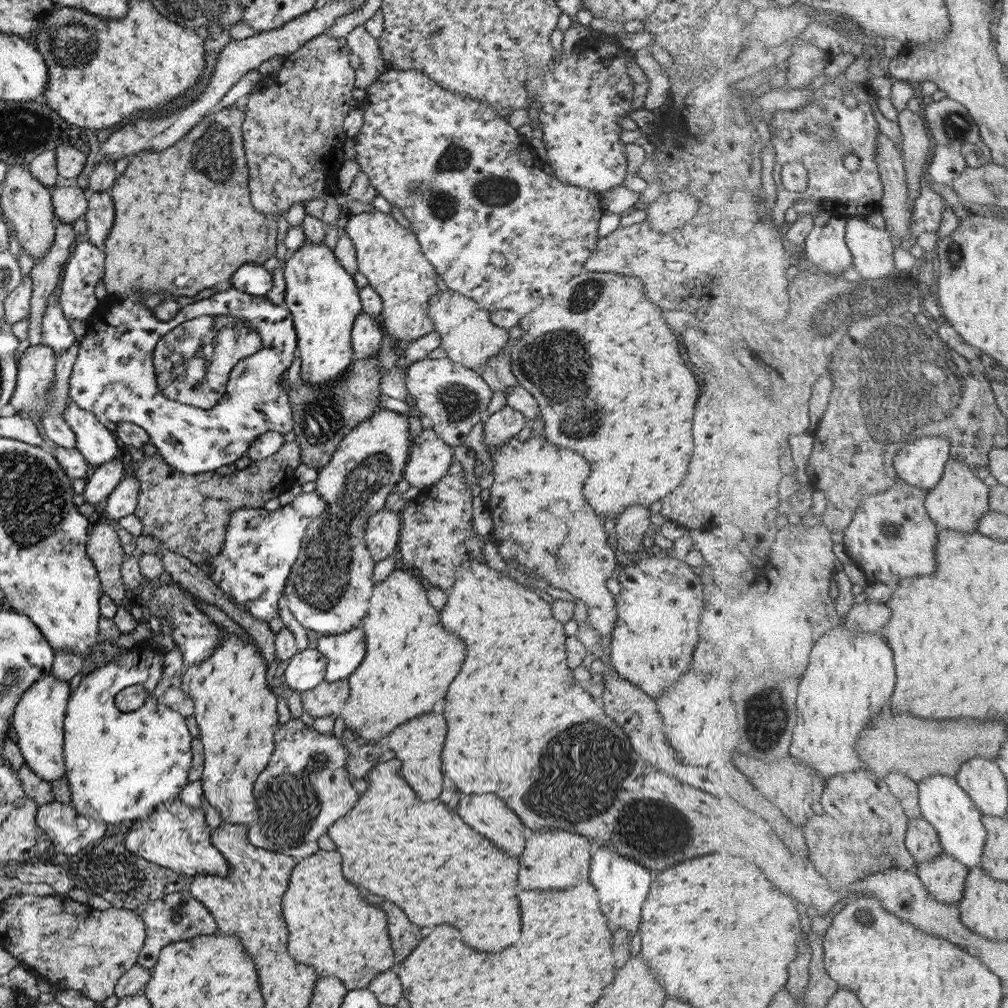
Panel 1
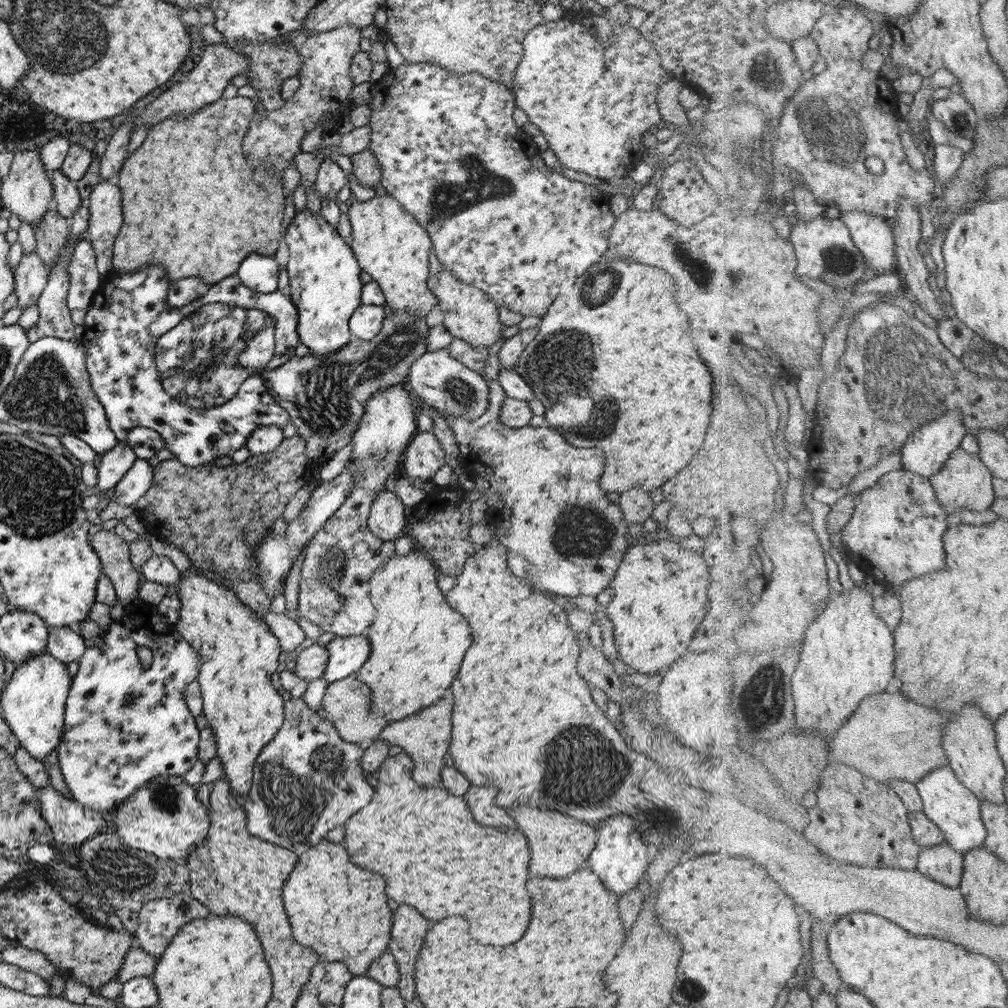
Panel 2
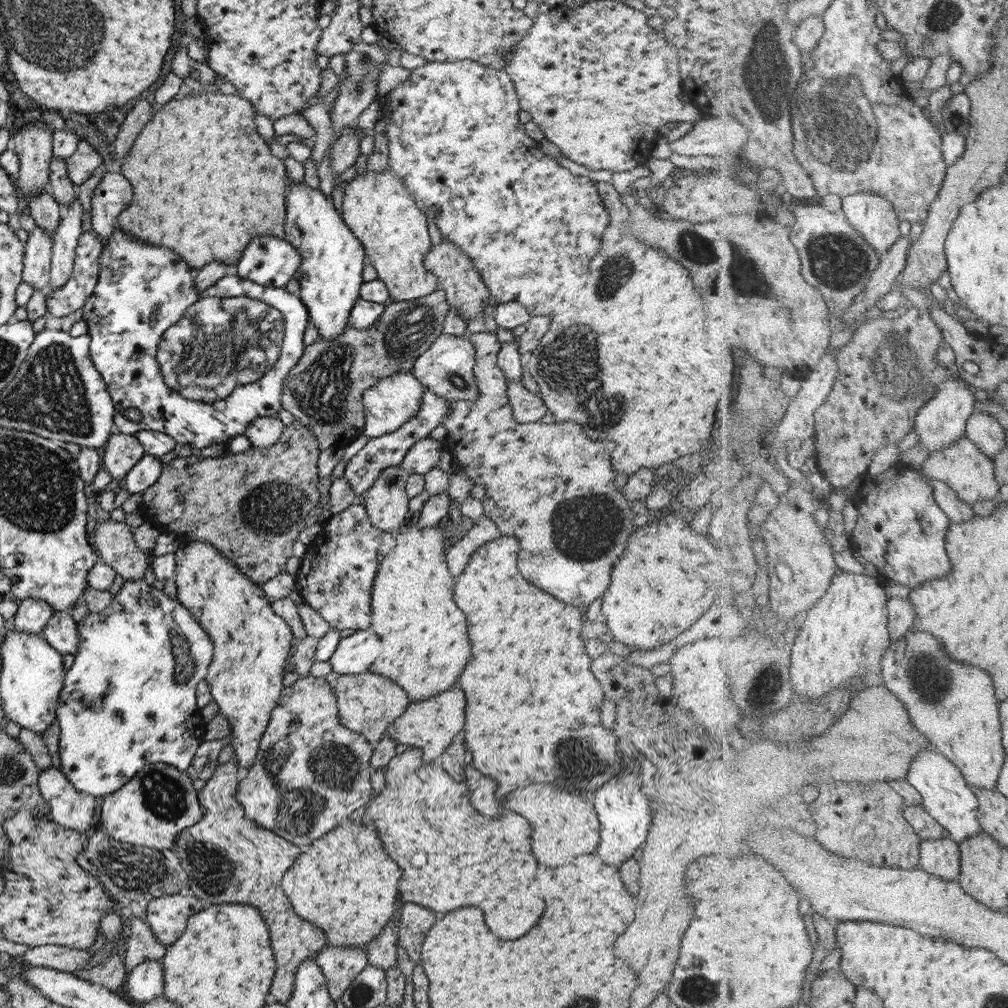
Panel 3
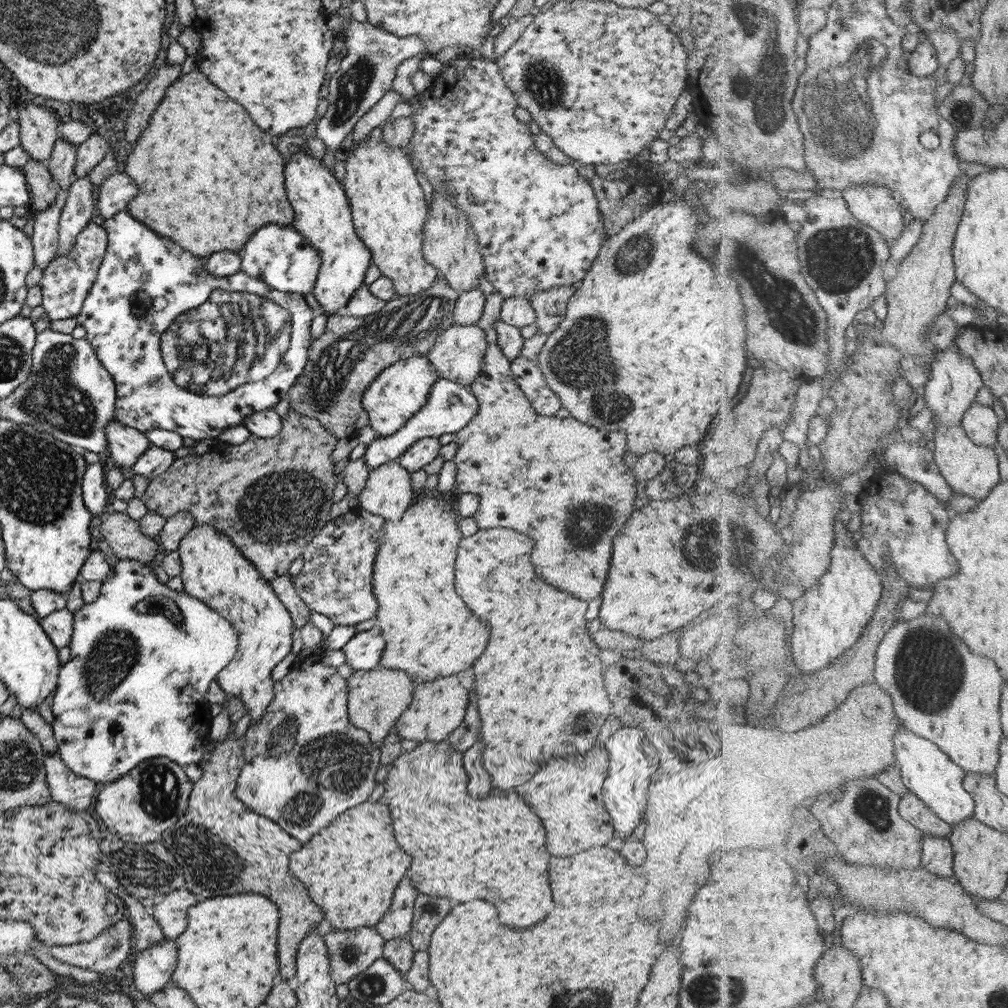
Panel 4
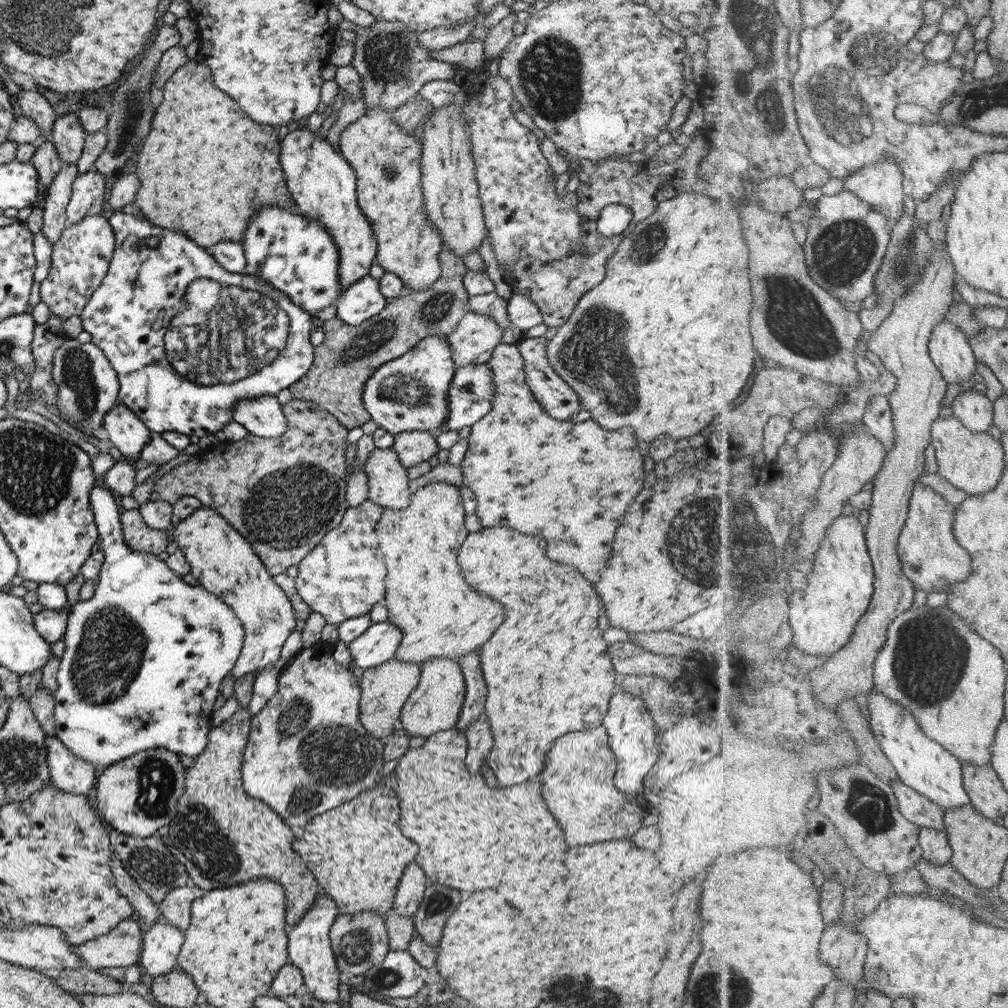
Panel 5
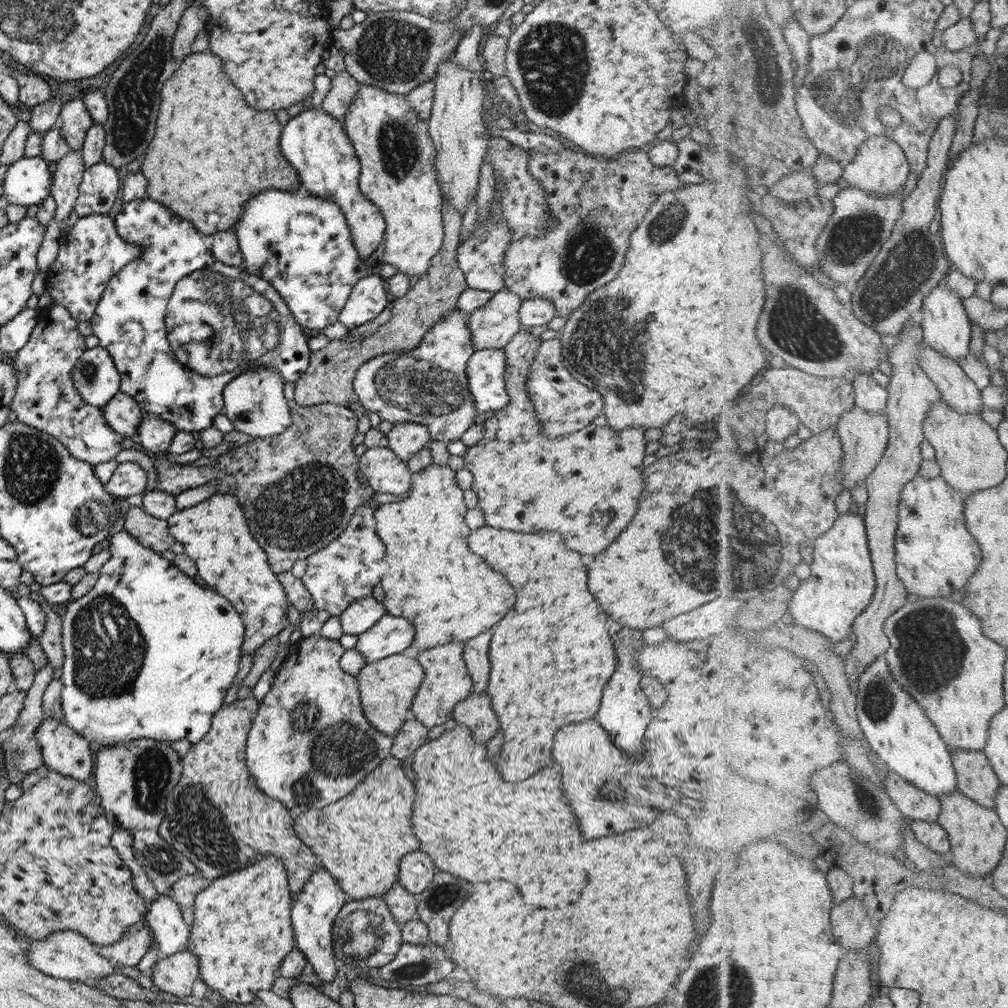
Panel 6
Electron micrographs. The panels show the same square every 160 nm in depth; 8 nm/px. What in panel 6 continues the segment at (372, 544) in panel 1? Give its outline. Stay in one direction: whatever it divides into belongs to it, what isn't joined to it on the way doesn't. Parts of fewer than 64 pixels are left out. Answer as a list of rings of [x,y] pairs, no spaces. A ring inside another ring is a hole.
[[[384,445],[368,448],[359,456],[358,463],[358,470],[374,493],[399,496],[410,489],[411,473],[406,461],[399,460],[390,448]]]

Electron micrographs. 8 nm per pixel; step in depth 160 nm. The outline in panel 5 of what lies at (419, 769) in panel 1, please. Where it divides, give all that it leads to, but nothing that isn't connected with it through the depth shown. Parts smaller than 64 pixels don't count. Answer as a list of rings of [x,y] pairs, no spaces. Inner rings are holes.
[[[435,657],[419,664],[420,679],[403,704],[398,725],[410,736],[427,738],[436,732],[454,728],[462,707],[465,685],[458,663],[449,657]]]

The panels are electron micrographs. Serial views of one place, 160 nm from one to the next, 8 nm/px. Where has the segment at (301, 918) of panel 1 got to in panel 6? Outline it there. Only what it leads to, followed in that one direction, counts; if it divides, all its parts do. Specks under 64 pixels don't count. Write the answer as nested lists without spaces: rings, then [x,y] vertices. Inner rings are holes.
[[[389,754],[350,793],[334,803],[298,814],[293,818],[292,827],[295,836],[314,854],[317,864],[331,874],[349,899],[381,897],[397,881],[401,856],[419,848],[419,842],[409,828],[414,798],[414,784],[401,769],[400,760]]]

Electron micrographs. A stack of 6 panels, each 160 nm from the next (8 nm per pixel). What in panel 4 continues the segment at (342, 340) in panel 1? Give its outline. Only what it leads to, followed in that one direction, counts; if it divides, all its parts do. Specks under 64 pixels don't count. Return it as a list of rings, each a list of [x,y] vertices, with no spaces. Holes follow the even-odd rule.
[[[298,147],[291,148],[288,161],[284,163],[284,191],[294,212],[289,226],[293,227],[320,256],[320,265],[313,296],[320,304],[321,314],[337,314],[347,304],[356,288],[363,285],[365,270],[370,264],[370,252],[355,234],[347,195],[342,184],[335,180],[331,169]]]

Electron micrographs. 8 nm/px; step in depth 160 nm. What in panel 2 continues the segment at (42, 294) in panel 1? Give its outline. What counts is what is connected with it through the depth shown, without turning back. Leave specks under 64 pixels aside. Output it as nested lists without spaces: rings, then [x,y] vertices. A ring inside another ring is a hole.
[[[46,210],[41,220],[33,226],[35,249],[47,272],[58,258],[59,249],[63,250],[66,240],[71,236],[68,220],[55,210]]]

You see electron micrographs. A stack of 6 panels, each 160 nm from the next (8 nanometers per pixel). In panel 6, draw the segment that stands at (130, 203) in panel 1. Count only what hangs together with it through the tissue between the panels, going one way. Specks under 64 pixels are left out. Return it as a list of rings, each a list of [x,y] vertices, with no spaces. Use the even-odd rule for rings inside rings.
[[[205,50],[198,53],[189,53],[180,61],[181,63],[177,70],[174,70],[173,74],[162,84],[160,105],[156,116],[155,136],[153,136],[153,140],[147,146],[147,154],[141,158],[140,174],[147,182],[145,198],[161,203],[168,210],[171,209],[175,216],[189,220],[203,238],[208,239],[214,232],[231,230],[243,210],[243,205],[251,197],[258,195],[261,191],[265,191],[265,188],[277,188],[280,191],[294,193],[300,188],[300,184],[297,180],[296,170],[285,160],[282,154],[279,154],[279,148],[277,148],[279,122],[277,122],[275,114],[273,112],[255,112],[255,108],[247,108],[247,104],[245,104],[245,100],[241,96],[241,91],[235,90],[232,80],[228,79],[221,59],[217,55],[213,55],[211,51]]]

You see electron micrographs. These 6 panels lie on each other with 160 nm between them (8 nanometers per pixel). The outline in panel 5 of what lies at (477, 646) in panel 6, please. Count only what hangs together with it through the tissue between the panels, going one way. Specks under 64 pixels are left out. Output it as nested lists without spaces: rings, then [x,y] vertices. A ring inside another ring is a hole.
[[[473,650],[458,659],[464,678],[465,692],[458,720],[454,726],[456,731],[464,732],[472,720],[479,718],[485,702],[485,684],[479,670],[479,650]]]

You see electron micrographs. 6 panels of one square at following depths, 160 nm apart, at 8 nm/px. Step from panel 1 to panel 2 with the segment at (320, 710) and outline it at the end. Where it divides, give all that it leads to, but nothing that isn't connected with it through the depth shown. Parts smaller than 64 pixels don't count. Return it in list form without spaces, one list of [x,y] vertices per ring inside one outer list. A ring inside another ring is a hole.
[[[350,677],[328,683],[320,704],[326,712],[327,720],[332,722],[339,738],[345,742],[359,743],[363,740],[374,741],[386,725],[386,720],[370,713],[370,696],[368,686],[359,679]]]

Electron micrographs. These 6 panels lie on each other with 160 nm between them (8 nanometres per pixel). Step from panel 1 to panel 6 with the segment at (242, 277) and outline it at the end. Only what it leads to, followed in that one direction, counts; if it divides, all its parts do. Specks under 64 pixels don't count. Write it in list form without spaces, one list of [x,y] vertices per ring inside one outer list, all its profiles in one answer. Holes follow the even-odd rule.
[[[299,188],[294,193],[277,190],[261,191],[258,195],[251,197],[244,205],[239,218],[233,228],[231,228],[237,239],[238,249],[242,258],[239,266],[239,273],[247,273],[251,276],[266,280],[274,289],[275,292],[283,299],[287,305],[294,321],[307,330],[319,330],[319,333],[332,322],[337,321],[338,314],[341,312],[347,297],[349,296],[352,286],[360,279],[371,275],[371,268],[362,265],[358,252],[353,246],[348,224],[346,223],[344,214],[340,208],[324,197],[313,196],[307,191]]]

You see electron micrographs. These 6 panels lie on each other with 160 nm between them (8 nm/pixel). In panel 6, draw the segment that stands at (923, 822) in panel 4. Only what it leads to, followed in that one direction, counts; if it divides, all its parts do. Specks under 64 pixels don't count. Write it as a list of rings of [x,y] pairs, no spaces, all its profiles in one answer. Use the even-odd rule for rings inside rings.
[[[885,771],[883,785],[908,820],[933,822],[942,814],[942,801],[939,797],[915,786],[896,772]]]

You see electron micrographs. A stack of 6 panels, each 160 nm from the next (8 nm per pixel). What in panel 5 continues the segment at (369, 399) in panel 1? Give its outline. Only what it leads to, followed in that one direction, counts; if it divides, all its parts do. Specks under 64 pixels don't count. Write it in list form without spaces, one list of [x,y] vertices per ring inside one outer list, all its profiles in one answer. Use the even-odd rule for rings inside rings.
[[[445,246],[440,248],[437,260],[440,273],[429,288],[407,291],[387,301],[379,314],[358,326],[345,324],[337,318],[323,322],[320,329],[324,337],[321,344],[312,348],[313,358],[307,373],[288,387],[292,397],[330,412],[345,430],[359,430],[370,419],[363,409],[361,394],[371,372],[375,372],[375,368],[384,362],[399,358],[427,335],[447,336],[455,330],[467,311],[466,300],[469,296],[462,283],[467,269],[463,261]]]

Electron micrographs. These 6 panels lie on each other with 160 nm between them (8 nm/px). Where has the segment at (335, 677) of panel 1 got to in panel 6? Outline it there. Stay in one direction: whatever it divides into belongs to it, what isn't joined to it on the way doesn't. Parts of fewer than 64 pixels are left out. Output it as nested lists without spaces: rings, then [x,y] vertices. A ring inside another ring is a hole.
[[[385,614],[358,634],[355,650],[366,663],[403,653],[412,644],[414,628],[409,620]]]

